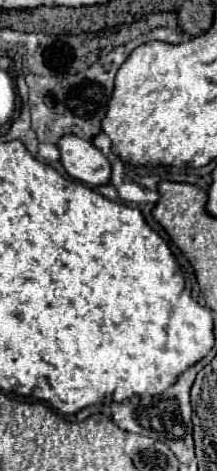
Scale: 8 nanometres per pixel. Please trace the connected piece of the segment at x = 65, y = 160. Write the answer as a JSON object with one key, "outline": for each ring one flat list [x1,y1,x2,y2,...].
{"outline":[[64,135,58,143,60,163,66,173,88,185,104,185,110,181,108,159,92,145,92,141,78,135]]}

